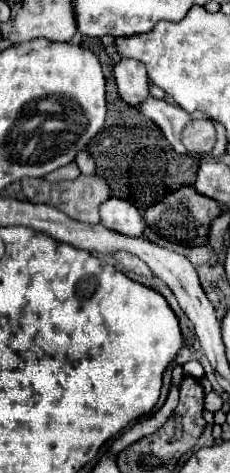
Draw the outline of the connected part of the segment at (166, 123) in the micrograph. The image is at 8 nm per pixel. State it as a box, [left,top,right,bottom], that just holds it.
[137,95,203,153]

